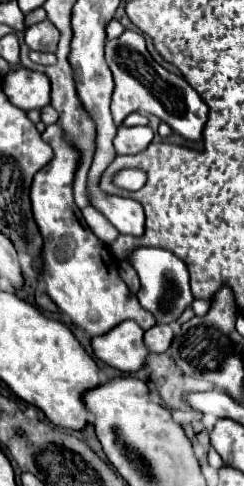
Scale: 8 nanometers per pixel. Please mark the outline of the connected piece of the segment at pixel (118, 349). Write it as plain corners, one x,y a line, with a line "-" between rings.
123,321
119,327
97,335
91,339
93,353
107,365
123,371
135,373
143,367
145,357
149,355
143,345
143,329
135,321

